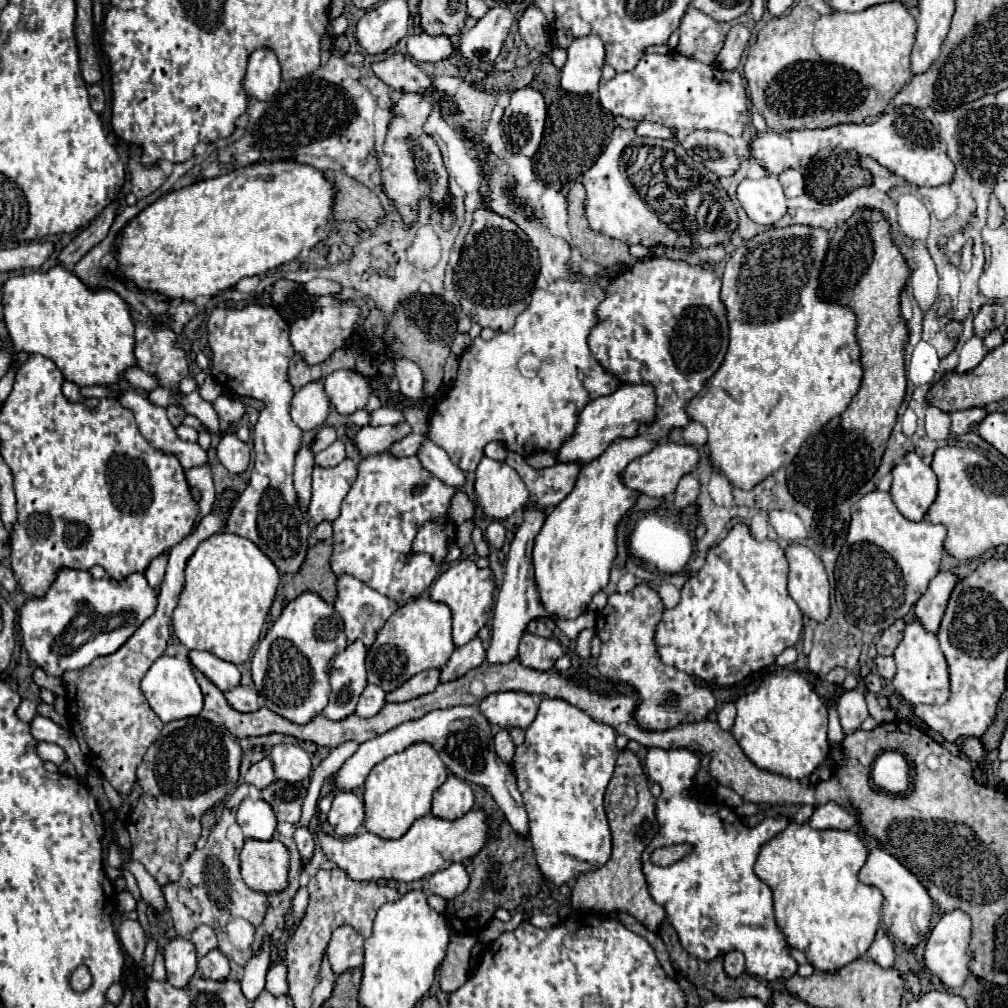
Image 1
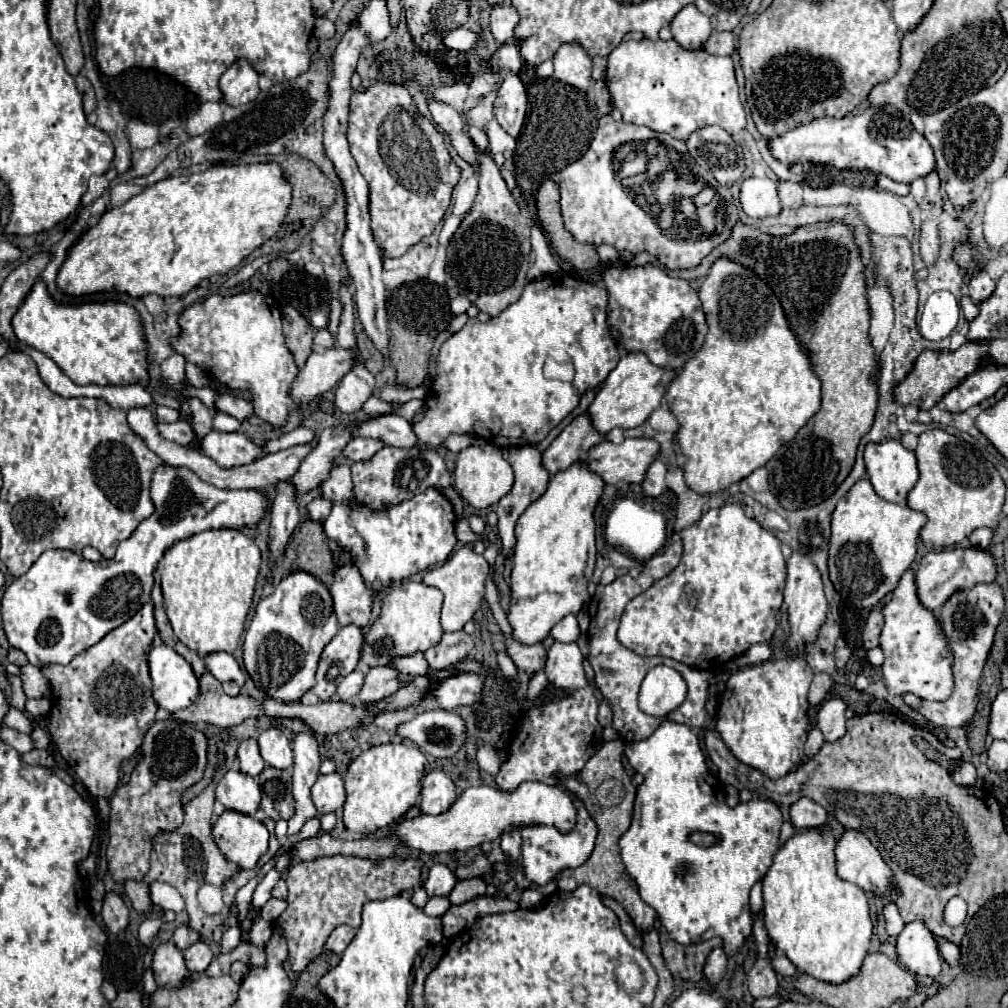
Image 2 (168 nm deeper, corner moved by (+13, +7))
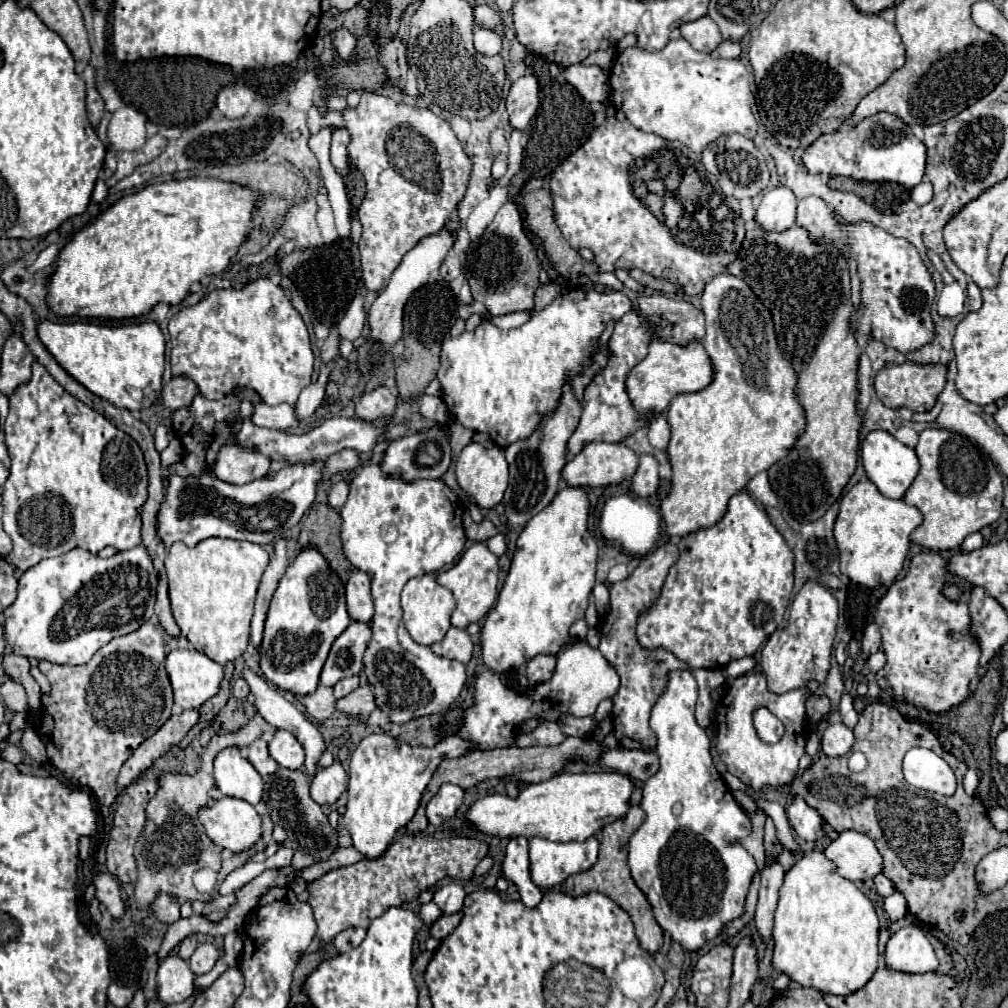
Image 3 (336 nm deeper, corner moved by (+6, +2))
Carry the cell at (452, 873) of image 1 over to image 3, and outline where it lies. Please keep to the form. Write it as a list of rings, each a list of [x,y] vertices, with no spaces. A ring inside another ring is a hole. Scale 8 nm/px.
[[[450,881],[434,891],[432,901],[442,909],[444,915],[448,915],[448,913],[462,911],[464,897],[466,897],[466,893],[464,893],[464,887],[460,885],[460,881]]]

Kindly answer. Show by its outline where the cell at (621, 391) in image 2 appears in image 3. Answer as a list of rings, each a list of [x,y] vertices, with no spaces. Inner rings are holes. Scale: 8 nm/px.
[[[652,341],[648,347],[648,355],[626,375],[626,391],[638,415],[650,417],[650,415],[660,415],[668,407],[672,397],[680,393],[700,391],[710,381],[712,381],[712,365],[700,341],[690,343],[688,347],[664,341]]]

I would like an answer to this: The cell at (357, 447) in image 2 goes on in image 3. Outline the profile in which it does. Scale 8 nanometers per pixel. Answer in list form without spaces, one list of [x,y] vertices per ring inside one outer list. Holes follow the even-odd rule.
[[[344,449],[338,451],[334,455],[330,455],[326,459],[326,467],[324,467],[324,479],[330,479],[332,475],[340,473],[340,471],[352,471],[360,465],[360,453],[354,449]]]

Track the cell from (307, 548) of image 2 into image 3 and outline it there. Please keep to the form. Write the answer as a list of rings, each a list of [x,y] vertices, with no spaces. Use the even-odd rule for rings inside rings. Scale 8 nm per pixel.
[[[326,503],[314,505],[306,521],[302,523],[302,531],[298,537],[298,547],[296,555],[300,555],[306,547],[316,547],[324,559],[330,563],[330,569],[346,581],[354,567],[342,553],[342,543],[340,543],[340,513],[330,509]]]

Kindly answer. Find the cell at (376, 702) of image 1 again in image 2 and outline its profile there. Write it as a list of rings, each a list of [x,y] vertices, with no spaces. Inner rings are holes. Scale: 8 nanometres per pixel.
[[[353,670],[351,674],[347,674],[341,684],[337,686],[337,698],[347,702],[347,700],[355,700],[359,694],[359,686],[363,686],[363,678],[365,674],[361,670]]]

